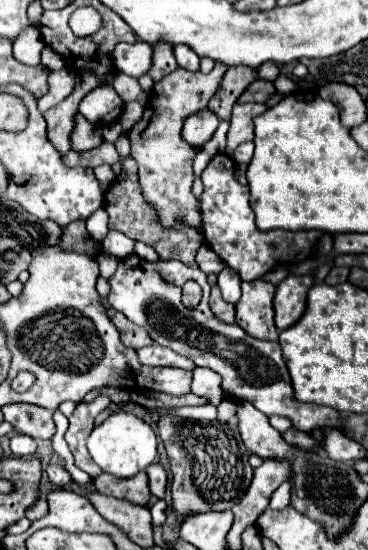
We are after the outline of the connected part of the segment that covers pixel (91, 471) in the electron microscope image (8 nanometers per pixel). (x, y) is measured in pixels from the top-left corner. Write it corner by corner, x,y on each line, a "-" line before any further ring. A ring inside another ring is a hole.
99,396
89,404
85,404
85,402
77,404
75,412
69,418
69,428
65,432
65,440
67,440
67,444
69,444
69,448
75,456
75,466
85,470
91,478
99,476
101,468
97,468
97,464
93,464
93,458
87,452
85,440
87,440
87,436
91,434
91,430
95,426
95,416
101,410
105,410
109,404
111,404
111,400
107,396

